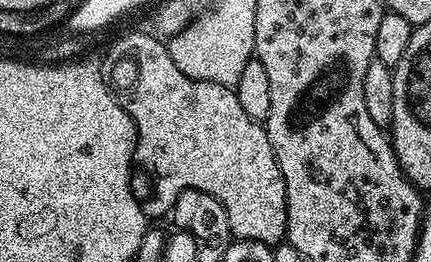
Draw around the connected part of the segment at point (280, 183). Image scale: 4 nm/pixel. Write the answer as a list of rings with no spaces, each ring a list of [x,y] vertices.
[[[127,32],[117,37],[107,57],[101,60],[101,67],[104,73],[109,74],[109,84],[115,99],[130,114],[135,124],[134,163],[138,167],[140,164],[151,179],[151,197],[142,201],[148,217],[166,217],[177,202],[177,194],[192,188],[213,194],[213,198],[225,206],[229,230],[235,240],[252,240],[275,246],[286,237],[287,195],[285,178],[281,178],[281,166],[277,166],[266,127],[245,114],[241,102],[237,102],[234,87],[194,80],[181,74],[167,52],[166,43],[158,35],[146,36],[143,32]]]

